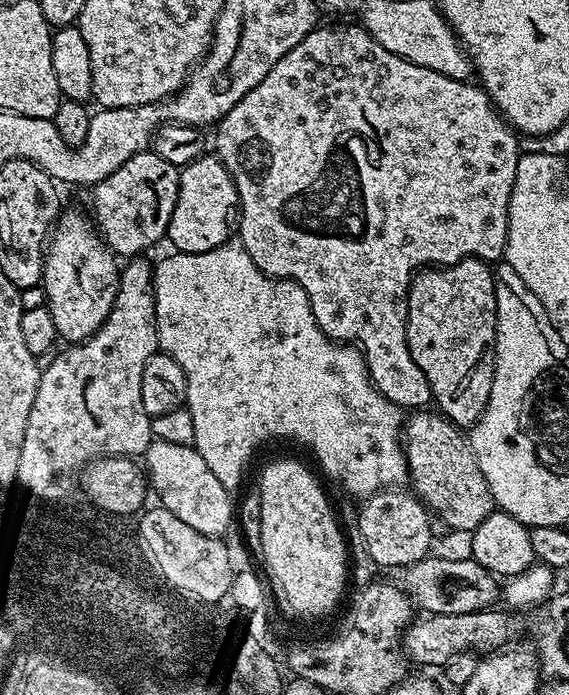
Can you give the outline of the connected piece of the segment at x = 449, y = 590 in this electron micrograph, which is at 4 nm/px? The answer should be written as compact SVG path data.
M429 554L423 560L414 562L399 573L399 587L412 597L412 603L421 613L433 616L446 614L470 614L493 607L501 595L502 588L497 577L487 572L480 563L471 558L447 560L444 556Z

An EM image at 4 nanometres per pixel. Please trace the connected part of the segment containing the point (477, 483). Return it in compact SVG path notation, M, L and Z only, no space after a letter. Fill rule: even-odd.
M416 410L403 425L402 443L411 491L437 521L440 519L454 531L464 534L472 533L486 522L494 510L490 486L486 486L472 444L461 429L439 411Z

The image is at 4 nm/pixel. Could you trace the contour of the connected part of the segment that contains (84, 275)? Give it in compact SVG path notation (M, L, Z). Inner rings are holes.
M65 211L57 219L50 233L50 239L47 241L42 287L46 306L54 318L57 337L61 341L68 340L64 342L79 342L89 340L102 326L102 322L106 322L106 318L114 306L116 287L120 281L120 268L112 249L99 236L95 223L85 213L84 217L80 212L67 212Z

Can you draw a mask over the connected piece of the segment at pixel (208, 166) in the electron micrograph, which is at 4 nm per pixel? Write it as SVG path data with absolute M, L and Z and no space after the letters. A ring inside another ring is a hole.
M205 154L180 169L180 189L166 237L177 252L205 252L229 243L240 215L240 199L234 178L219 156Z

